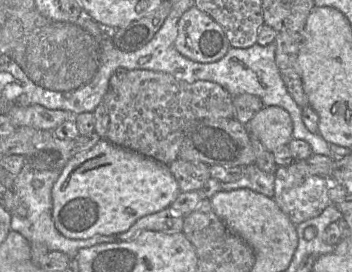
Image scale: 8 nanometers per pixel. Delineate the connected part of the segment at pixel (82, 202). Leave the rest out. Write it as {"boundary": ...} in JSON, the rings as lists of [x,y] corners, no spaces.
{"boundary":[[[103,138],[91,149],[76,154],[61,169],[51,192],[52,218],[57,230],[68,238],[117,235],[127,231],[139,218],[168,208],[180,193],[168,165]]]}

